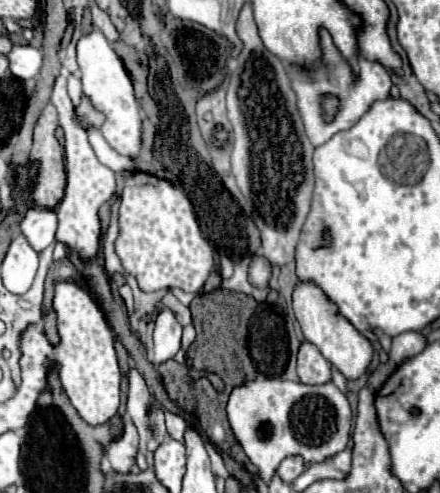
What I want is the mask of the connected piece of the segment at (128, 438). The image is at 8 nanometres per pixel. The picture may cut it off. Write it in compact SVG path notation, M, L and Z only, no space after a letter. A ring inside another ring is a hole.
M131 423L123 425L123 435L107 447L107 459L111 463L111 469L119 475L127 475L131 467L135 465L135 455L137 455L137 431Z

